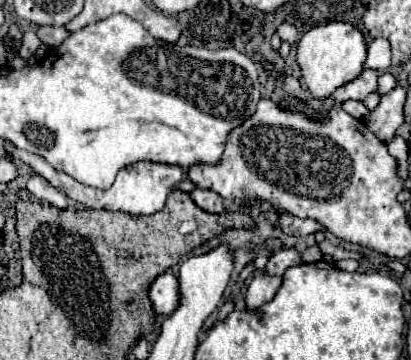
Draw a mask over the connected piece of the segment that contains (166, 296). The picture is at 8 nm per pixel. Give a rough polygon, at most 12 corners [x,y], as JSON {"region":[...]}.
{"region":[[167,271],[159,275],[149,297],[157,315],[179,307],[179,281]]}

